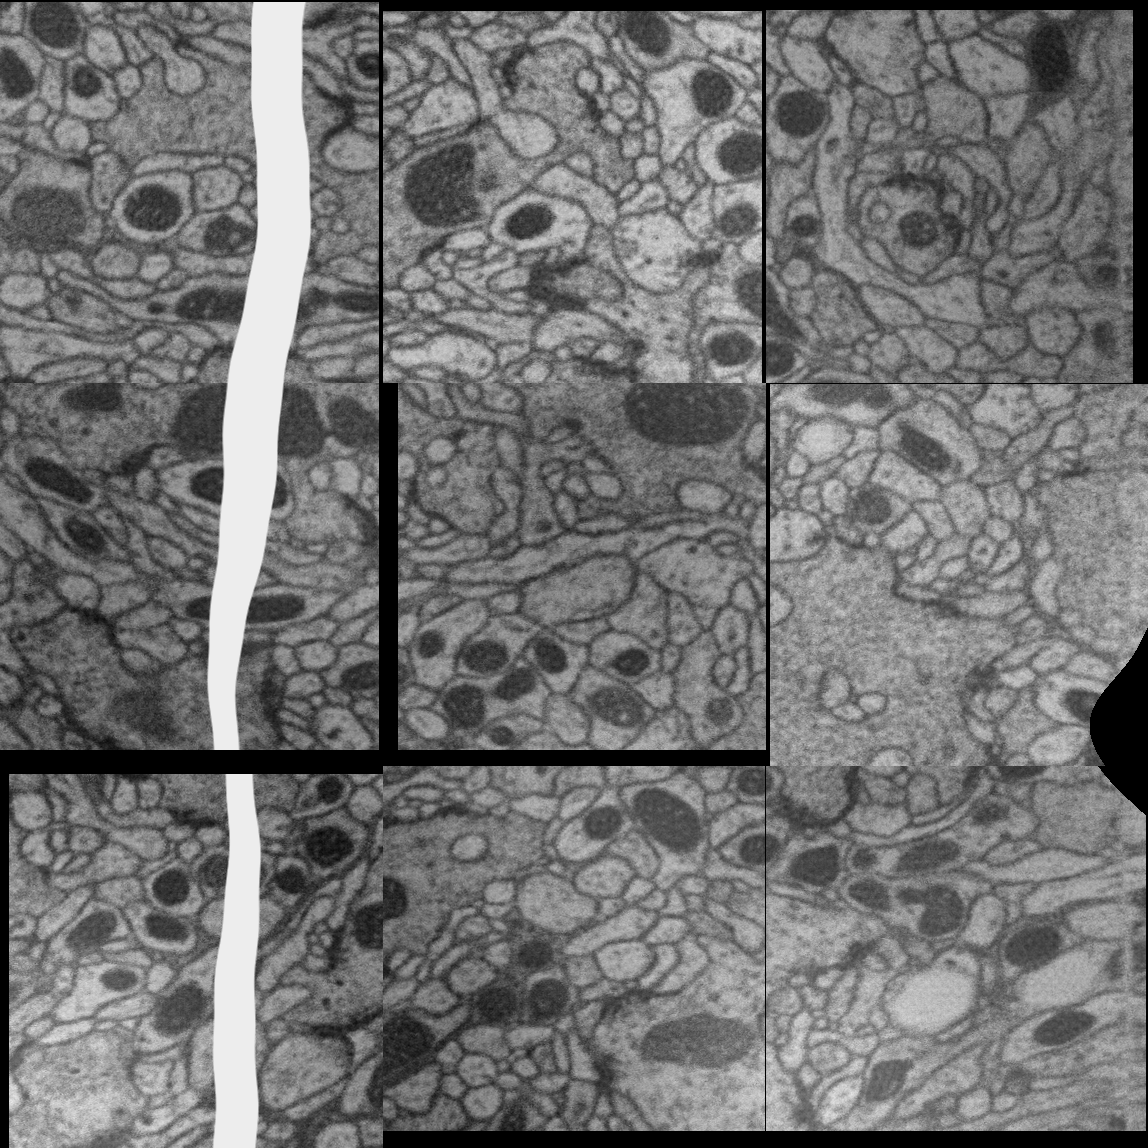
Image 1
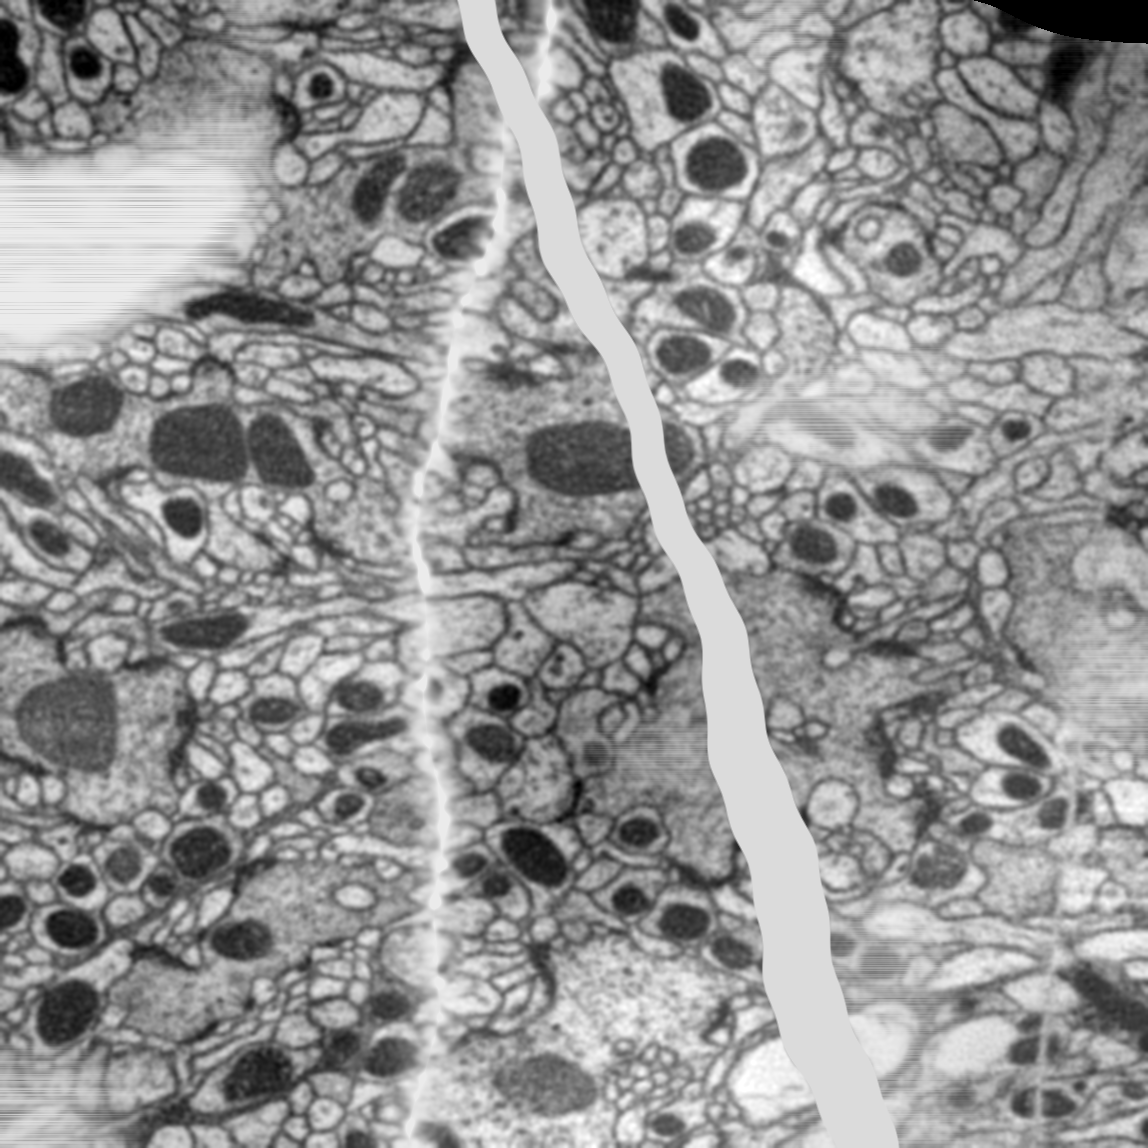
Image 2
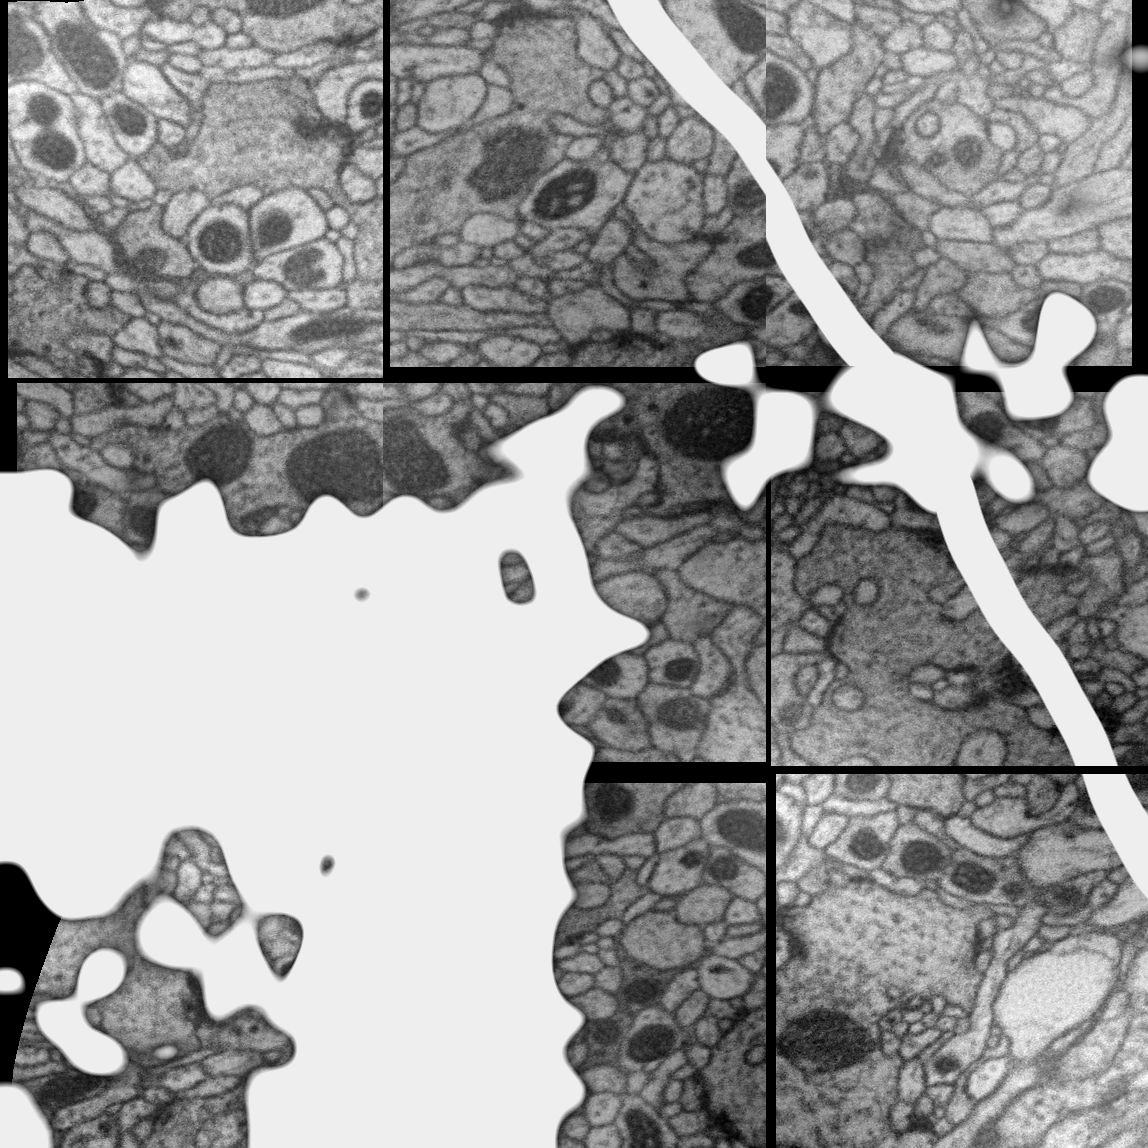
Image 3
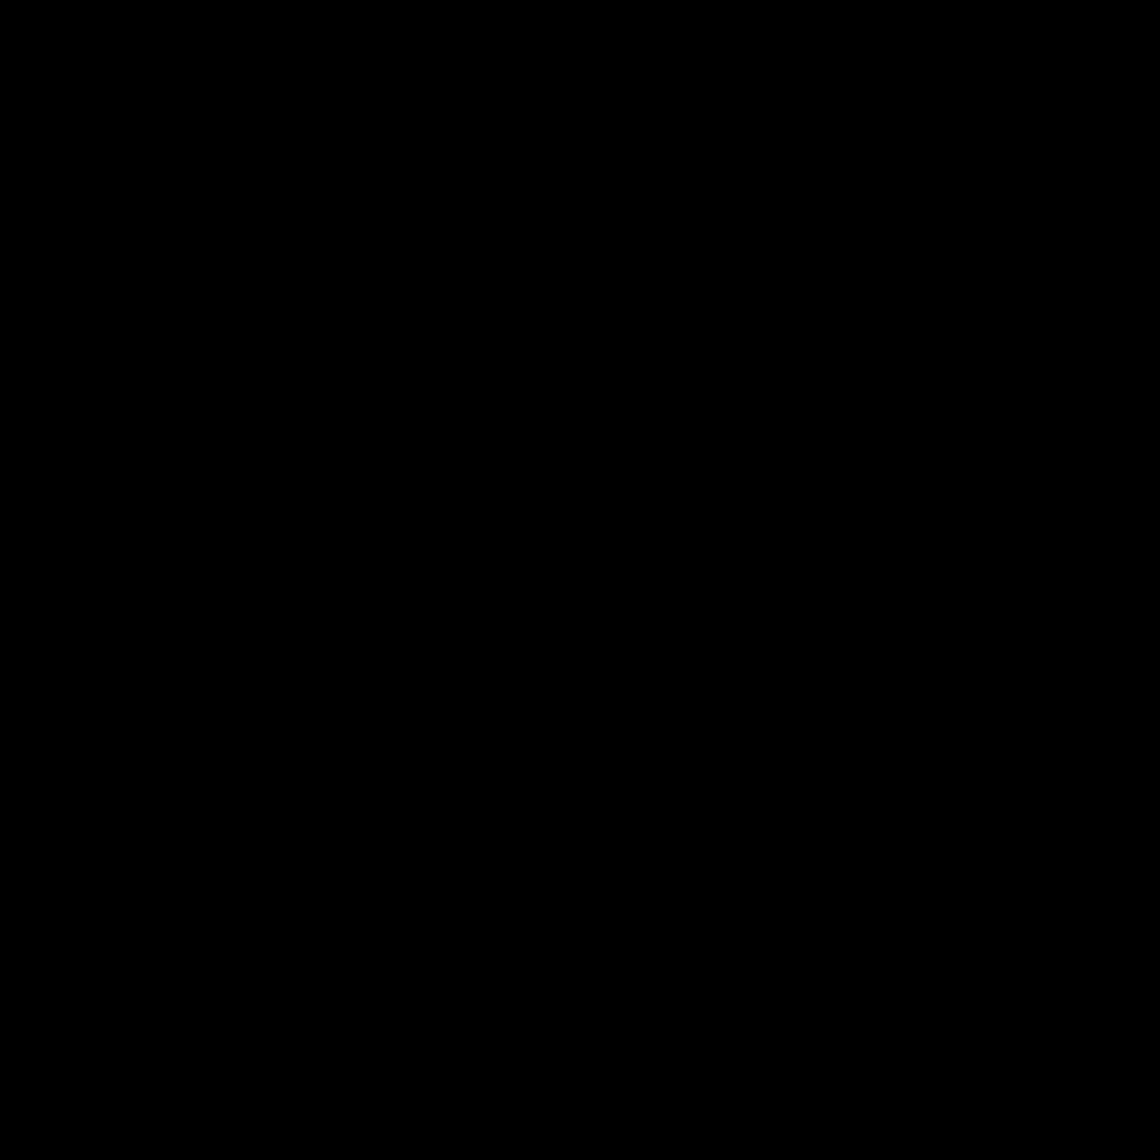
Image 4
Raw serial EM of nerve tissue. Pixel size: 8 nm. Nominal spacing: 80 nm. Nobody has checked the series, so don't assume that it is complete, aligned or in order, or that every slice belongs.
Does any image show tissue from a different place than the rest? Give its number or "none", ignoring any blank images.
none

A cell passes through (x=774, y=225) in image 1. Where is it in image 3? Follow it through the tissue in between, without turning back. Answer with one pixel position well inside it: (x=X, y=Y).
(x=840, y=87)

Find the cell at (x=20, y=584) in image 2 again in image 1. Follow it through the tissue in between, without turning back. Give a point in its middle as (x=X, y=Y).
(x=81, y=592)

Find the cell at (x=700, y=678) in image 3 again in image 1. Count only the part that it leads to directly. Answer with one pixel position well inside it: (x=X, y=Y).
(x=658, y=690)

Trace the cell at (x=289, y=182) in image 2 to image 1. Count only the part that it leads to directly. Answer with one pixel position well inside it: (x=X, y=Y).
(x=351, y=152)

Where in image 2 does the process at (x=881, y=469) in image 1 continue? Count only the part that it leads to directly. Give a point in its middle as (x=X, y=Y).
(x=839, y=502)

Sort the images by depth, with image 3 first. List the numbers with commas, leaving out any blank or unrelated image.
3, 2, 1

